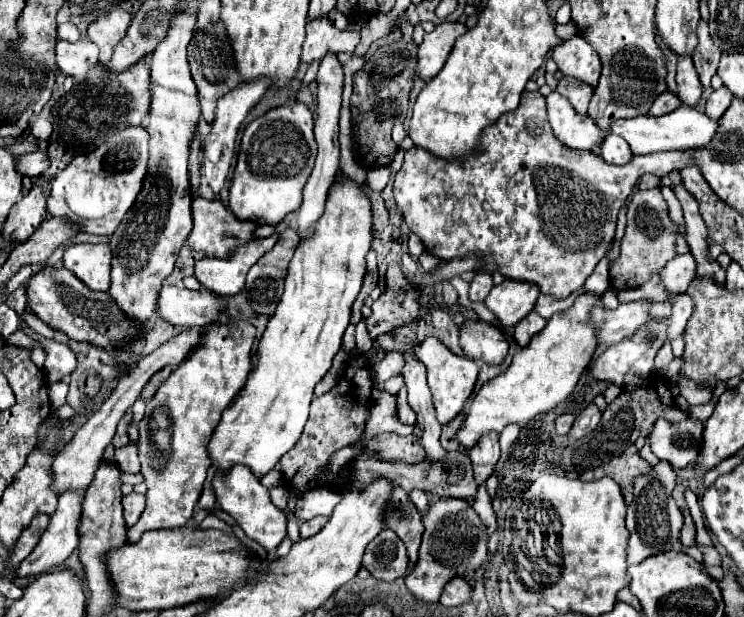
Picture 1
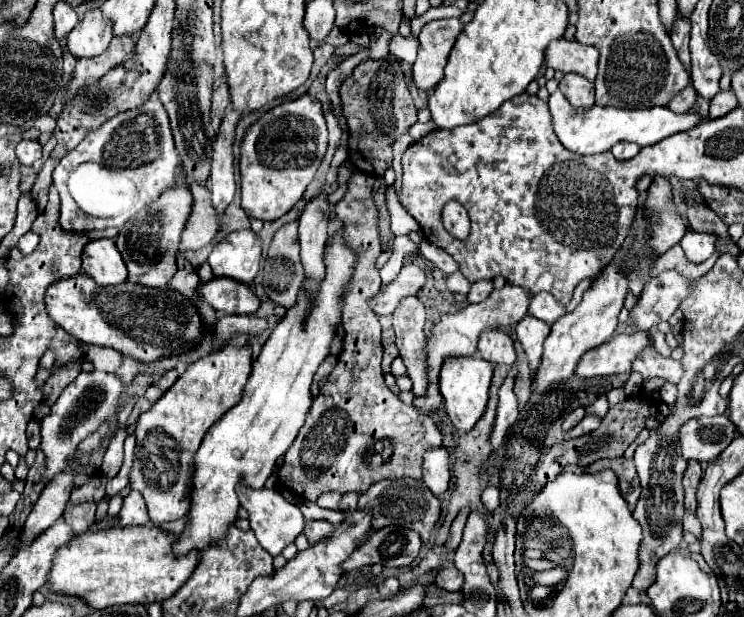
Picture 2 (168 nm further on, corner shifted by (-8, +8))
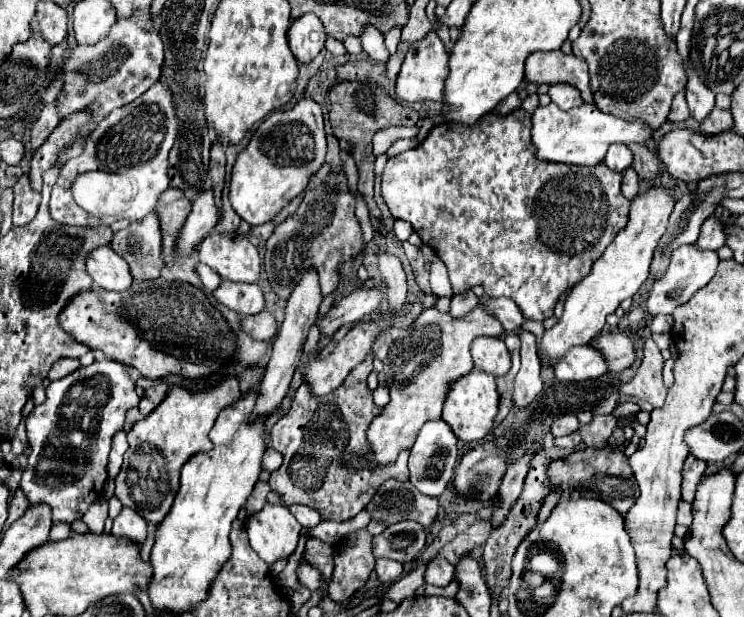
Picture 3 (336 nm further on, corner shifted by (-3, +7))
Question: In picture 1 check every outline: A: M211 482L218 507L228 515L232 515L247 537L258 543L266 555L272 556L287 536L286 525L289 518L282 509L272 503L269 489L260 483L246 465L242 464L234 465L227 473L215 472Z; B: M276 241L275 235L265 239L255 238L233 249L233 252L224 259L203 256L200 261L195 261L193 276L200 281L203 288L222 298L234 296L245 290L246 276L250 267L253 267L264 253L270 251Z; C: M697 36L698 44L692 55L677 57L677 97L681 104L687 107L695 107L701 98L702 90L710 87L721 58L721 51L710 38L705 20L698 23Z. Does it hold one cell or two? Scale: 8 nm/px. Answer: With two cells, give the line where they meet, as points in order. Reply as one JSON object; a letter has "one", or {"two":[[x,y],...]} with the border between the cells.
{"A":"one","B":"one","C":{"two":[[691,56],[695,73],[703,88]]}}

